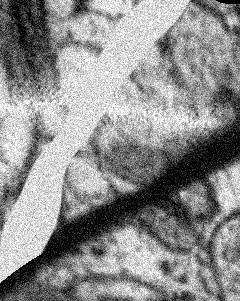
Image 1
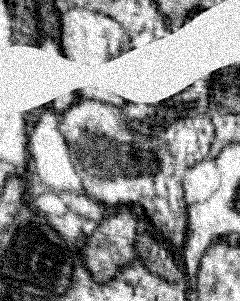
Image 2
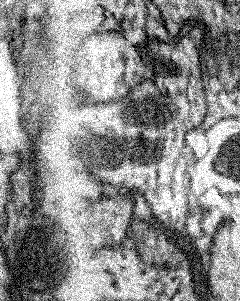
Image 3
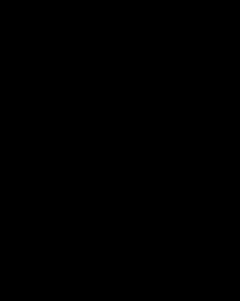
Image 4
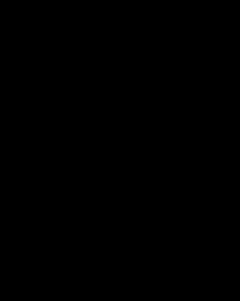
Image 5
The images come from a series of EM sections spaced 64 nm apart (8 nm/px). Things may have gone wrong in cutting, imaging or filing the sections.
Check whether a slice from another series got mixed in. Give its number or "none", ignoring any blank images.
none

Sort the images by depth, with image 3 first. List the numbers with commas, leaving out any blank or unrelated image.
3, 2, 1

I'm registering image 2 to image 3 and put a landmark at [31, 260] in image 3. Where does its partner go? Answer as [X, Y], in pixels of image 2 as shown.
[21, 258]

